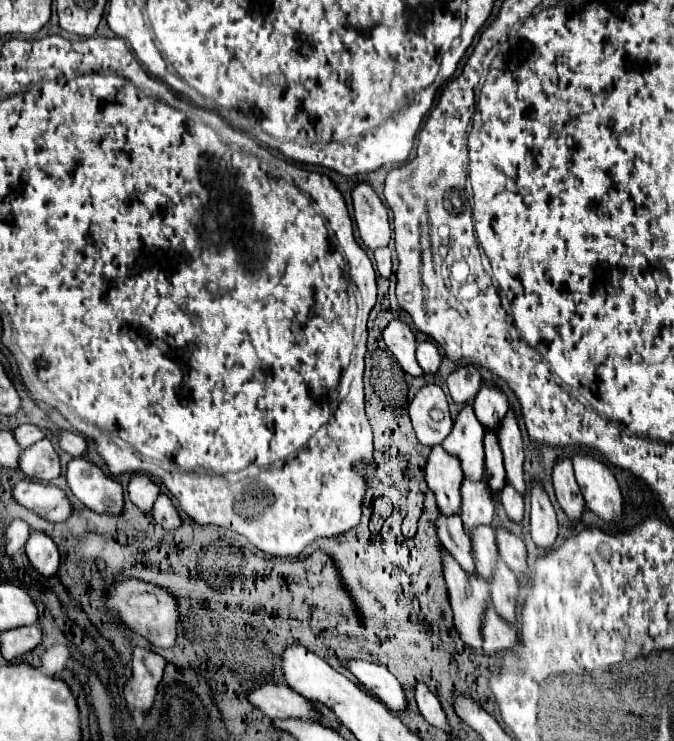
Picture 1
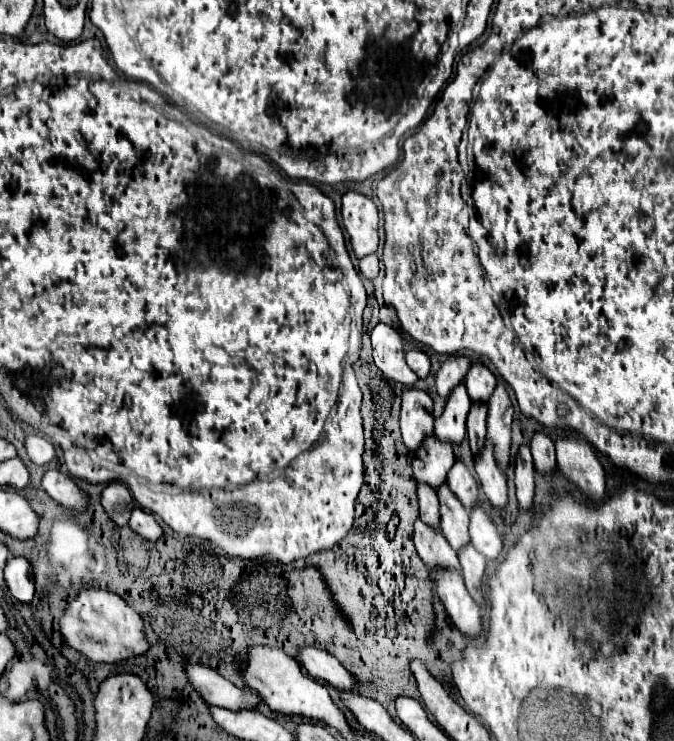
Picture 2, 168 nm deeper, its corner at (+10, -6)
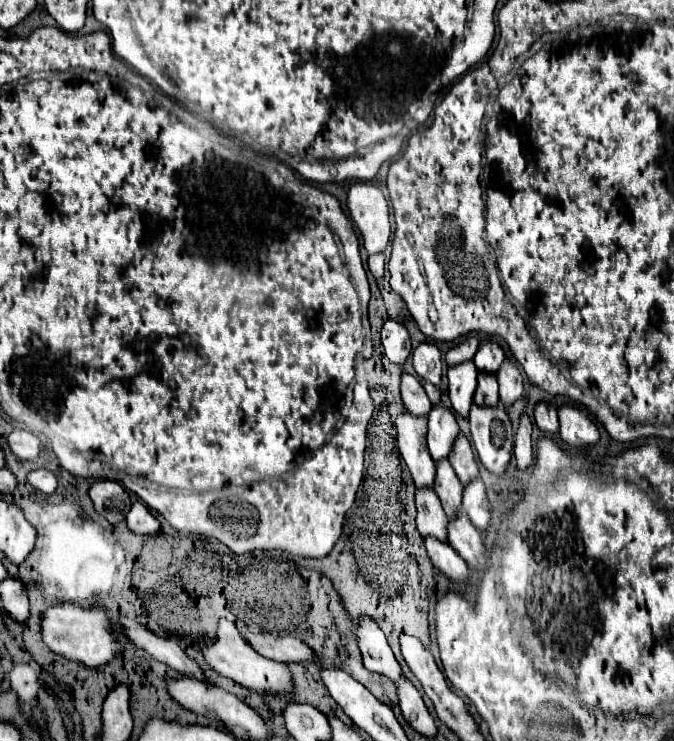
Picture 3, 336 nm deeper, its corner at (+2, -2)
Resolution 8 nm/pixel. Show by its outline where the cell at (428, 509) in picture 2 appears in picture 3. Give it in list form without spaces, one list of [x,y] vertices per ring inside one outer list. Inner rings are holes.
[[[407,409],[395,419],[397,427],[397,447],[411,471],[411,477],[417,487],[431,487],[435,479],[435,461],[429,457],[425,445],[427,433],[427,415],[415,417]]]

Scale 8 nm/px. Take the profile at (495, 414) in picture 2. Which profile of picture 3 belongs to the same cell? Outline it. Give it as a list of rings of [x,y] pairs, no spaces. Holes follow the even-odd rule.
[[[505,359],[501,369],[497,371],[497,381],[499,381],[499,397],[503,405],[511,405],[515,399],[521,397],[523,393],[523,373],[519,367]]]

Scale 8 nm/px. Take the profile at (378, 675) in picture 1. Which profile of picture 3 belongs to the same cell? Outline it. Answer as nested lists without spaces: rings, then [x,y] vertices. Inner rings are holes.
[[[251,631],[241,633],[241,637],[245,637],[245,641],[249,641],[249,645],[253,645],[253,649],[257,649],[257,653],[261,653],[263,657],[269,657],[273,661],[305,663],[305,661],[315,659],[313,651],[295,637],[279,637],[273,633],[251,633]]]

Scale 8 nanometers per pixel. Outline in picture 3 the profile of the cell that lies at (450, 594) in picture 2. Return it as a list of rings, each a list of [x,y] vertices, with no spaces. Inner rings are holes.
[[[425,537],[425,549],[431,557],[431,563],[451,581],[467,581],[469,567],[449,543],[437,541],[437,537]]]

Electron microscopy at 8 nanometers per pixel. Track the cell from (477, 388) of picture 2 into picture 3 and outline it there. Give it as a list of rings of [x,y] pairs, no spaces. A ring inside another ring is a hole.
[[[483,341],[479,345],[479,351],[473,359],[473,363],[477,365],[479,371],[487,371],[487,373],[497,373],[501,363],[505,359],[505,351],[501,349],[499,343],[495,341]]]

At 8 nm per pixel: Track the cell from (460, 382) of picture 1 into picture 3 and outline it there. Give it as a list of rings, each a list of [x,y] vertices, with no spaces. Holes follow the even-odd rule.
[[[467,337],[465,341],[461,341],[453,349],[449,349],[449,353],[445,355],[447,365],[459,365],[459,363],[471,361],[477,353],[477,347],[479,347],[479,341],[475,337]]]

